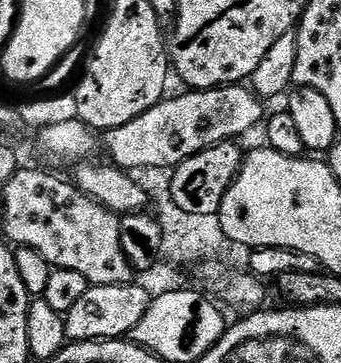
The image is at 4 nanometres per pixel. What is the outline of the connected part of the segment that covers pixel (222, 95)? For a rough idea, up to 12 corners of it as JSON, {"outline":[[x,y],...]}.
{"outline":[[246,84],[183,91],[106,130],[110,164],[174,170],[262,122]]}

